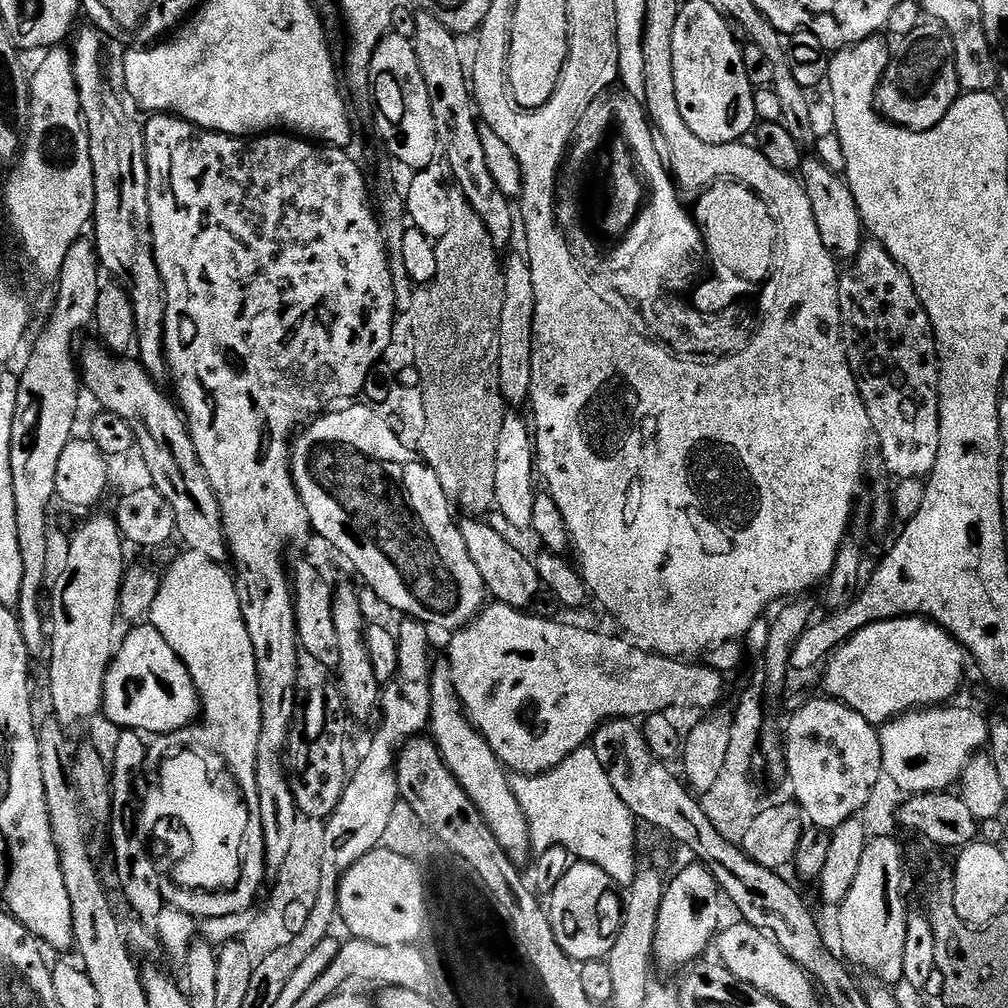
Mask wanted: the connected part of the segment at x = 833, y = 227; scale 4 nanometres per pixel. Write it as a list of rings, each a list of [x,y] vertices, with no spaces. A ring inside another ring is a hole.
[[[805,159],[802,164],[802,183],[810,198],[810,210],[814,210],[814,222],[818,222],[818,234],[822,234],[822,246],[826,246],[837,262],[855,260],[860,247],[866,242],[866,229],[860,220],[860,211],[847,180],[837,169],[835,172],[827,168],[822,161]]]

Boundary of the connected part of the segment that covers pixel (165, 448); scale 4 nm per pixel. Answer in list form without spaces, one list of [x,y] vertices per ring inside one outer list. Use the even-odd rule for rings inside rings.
[[[97,346],[81,351],[78,364],[83,387],[93,392],[103,411],[113,412],[132,428],[139,459],[144,460],[152,479],[151,487],[157,488],[174,510],[179,539],[184,539],[183,547],[217,562],[227,561],[228,539],[224,536],[218,498],[206,478],[206,470],[202,470],[179,407],[160,393],[161,385],[135,359],[124,361],[105,347]]]

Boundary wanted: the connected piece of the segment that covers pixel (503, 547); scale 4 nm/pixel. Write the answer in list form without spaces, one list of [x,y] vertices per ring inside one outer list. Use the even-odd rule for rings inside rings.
[[[464,518],[459,521],[462,542],[466,542],[466,550],[470,550],[470,559],[478,566],[478,574],[482,574],[482,582],[493,601],[521,610],[531,609],[536,595],[542,592],[539,572],[535,563],[527,555],[515,548],[511,539],[503,536],[496,528],[491,528],[484,518]]]

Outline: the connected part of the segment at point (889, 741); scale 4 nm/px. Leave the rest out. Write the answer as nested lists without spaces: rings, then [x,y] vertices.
[[[933,706],[905,712],[903,716],[897,716],[895,720],[888,721],[879,729],[885,777],[889,781],[892,779],[902,791],[906,792],[904,794],[947,793],[963,777],[973,756],[987,745],[989,725],[987,719],[983,720],[972,708],[948,707],[952,706]]]

